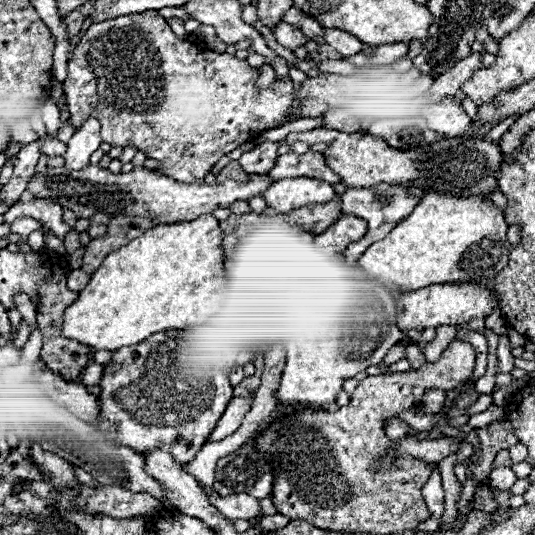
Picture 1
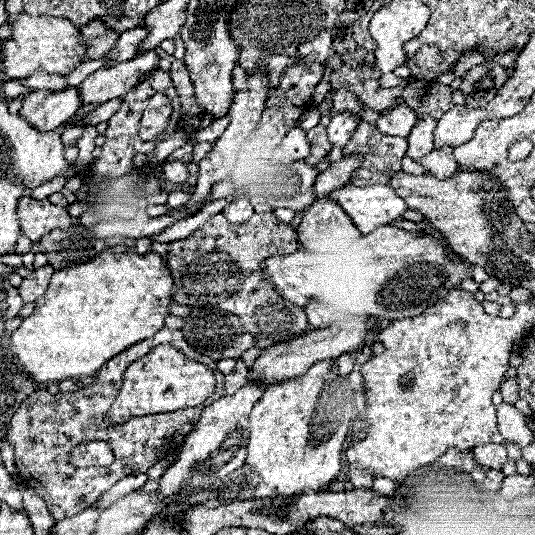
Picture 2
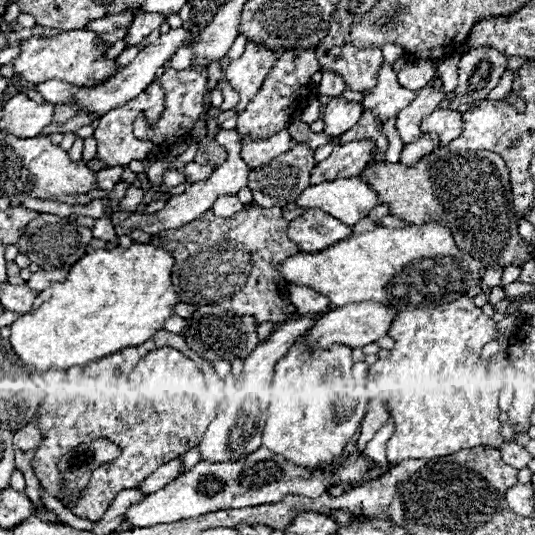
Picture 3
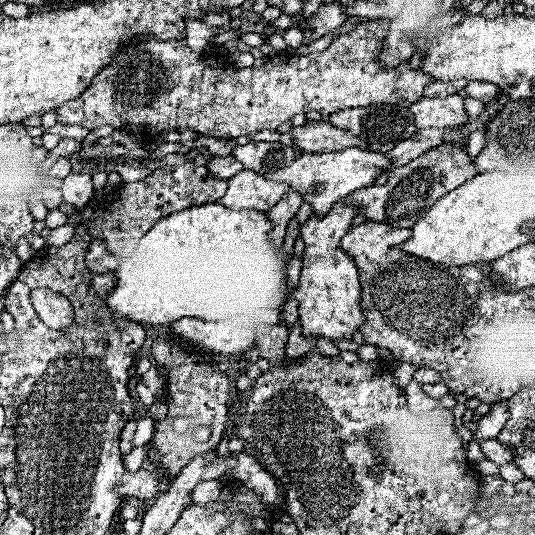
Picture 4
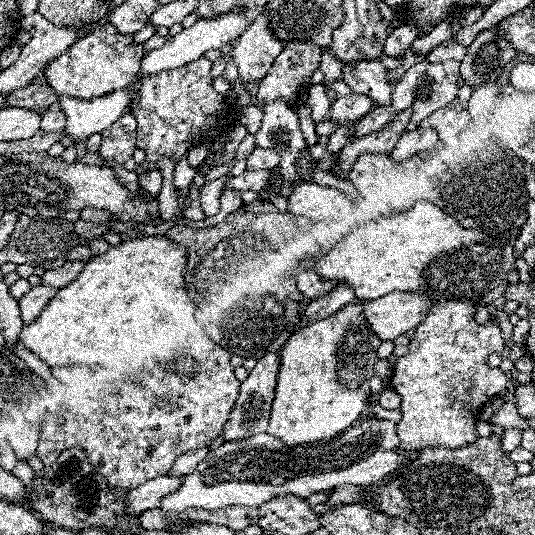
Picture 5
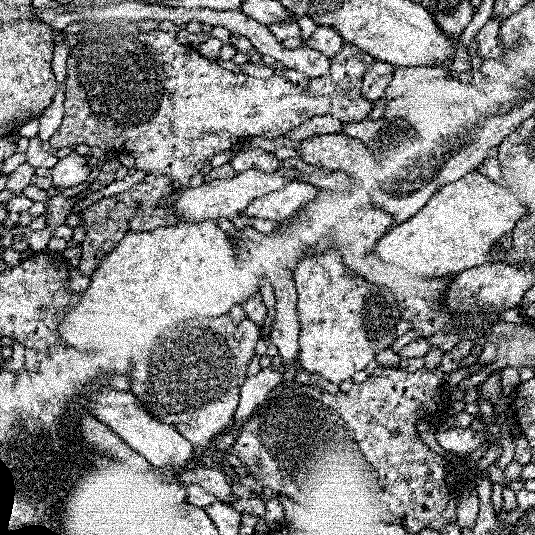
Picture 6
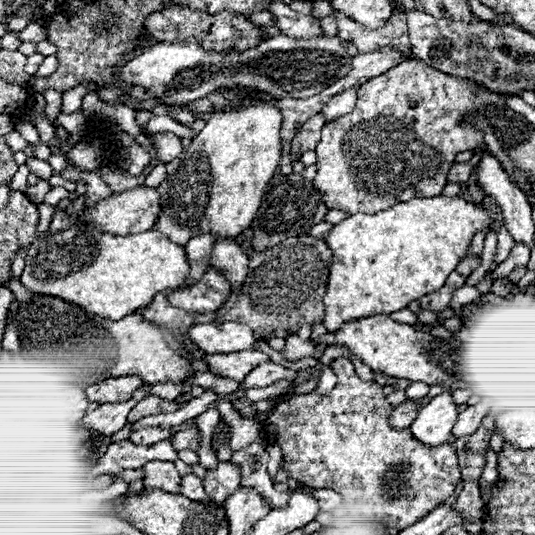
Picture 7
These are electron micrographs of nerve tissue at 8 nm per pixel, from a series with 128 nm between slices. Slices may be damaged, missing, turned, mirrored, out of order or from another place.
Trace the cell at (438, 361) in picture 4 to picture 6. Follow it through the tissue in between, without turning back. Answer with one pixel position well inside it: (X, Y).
(420, 301)

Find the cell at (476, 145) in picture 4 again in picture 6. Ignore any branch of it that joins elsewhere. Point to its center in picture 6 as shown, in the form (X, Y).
(491, 167)

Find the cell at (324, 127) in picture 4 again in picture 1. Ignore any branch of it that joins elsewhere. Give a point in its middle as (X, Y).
(464, 167)

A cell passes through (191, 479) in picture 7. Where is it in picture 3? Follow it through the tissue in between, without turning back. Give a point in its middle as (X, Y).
(333, 86)

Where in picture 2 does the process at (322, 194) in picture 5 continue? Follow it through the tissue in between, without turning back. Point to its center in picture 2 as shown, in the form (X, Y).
(371, 207)

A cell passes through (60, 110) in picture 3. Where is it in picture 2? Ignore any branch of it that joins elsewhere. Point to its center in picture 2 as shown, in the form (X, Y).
(104, 85)

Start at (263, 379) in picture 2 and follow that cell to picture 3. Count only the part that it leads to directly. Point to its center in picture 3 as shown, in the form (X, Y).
(358, 325)

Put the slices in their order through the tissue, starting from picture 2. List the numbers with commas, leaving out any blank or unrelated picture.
2, 3, 5, 7, 1, 6, 4

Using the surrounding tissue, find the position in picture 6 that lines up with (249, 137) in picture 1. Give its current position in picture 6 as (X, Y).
(240, 143)

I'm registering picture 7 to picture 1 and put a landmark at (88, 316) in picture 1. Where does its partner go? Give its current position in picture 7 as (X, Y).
(450, 233)

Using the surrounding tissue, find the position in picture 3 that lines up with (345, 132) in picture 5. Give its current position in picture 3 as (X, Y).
(344, 129)

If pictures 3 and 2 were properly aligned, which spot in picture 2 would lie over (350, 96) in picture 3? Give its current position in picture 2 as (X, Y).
(358, 96)

